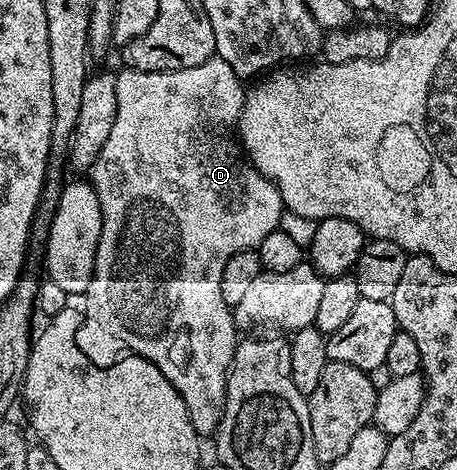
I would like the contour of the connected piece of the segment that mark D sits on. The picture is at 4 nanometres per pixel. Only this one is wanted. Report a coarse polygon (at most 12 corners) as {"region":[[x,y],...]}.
{"region":[[117,71],[91,320],[217,431],[278,229],[243,79]]}

